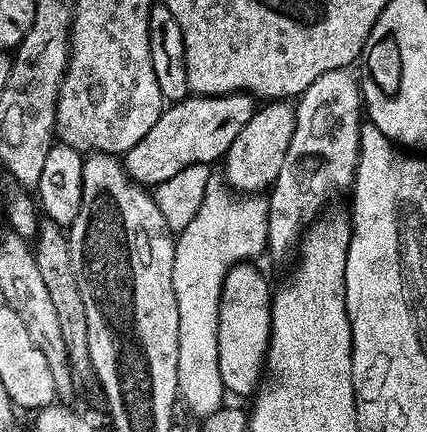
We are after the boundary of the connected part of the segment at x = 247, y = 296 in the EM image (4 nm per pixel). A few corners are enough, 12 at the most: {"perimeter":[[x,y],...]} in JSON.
{"perimeter":[[255,263],[225,275],[217,371],[228,394],[259,387],[273,285]]}

